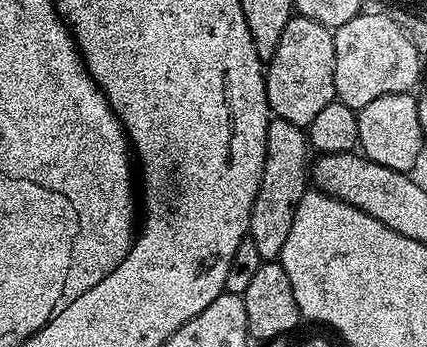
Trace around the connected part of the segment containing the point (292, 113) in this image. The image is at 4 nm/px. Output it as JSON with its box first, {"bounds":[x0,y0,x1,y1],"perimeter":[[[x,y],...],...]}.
{"bounds":[264,16,337,128],"perimeter":[[[300,16],[290,18],[287,28],[283,28],[283,36],[279,36],[279,48],[275,48],[275,56],[271,56],[264,71],[267,104],[272,117],[308,128],[317,113],[337,96],[333,30],[315,20]]]}

